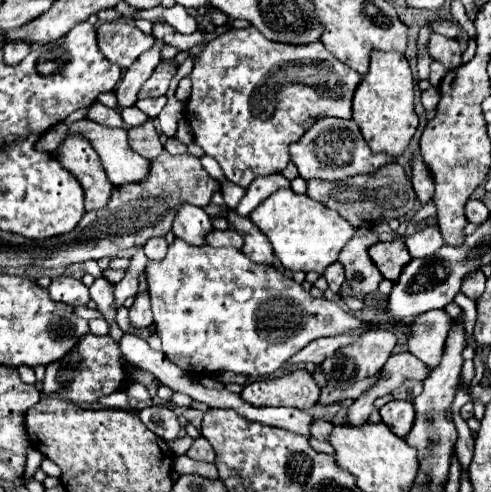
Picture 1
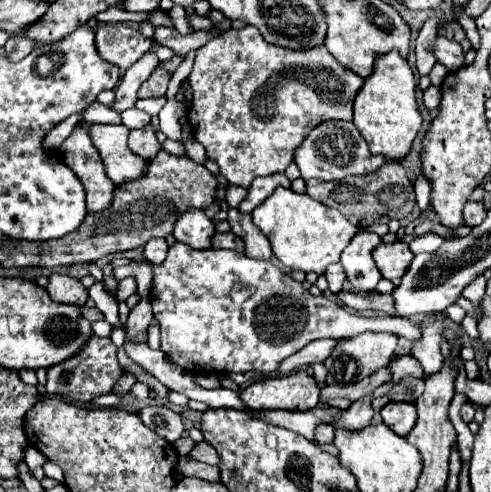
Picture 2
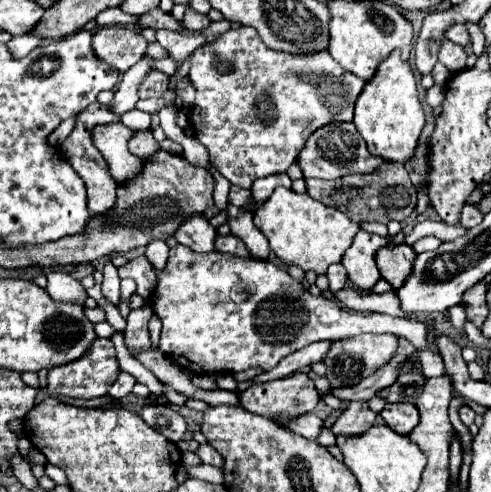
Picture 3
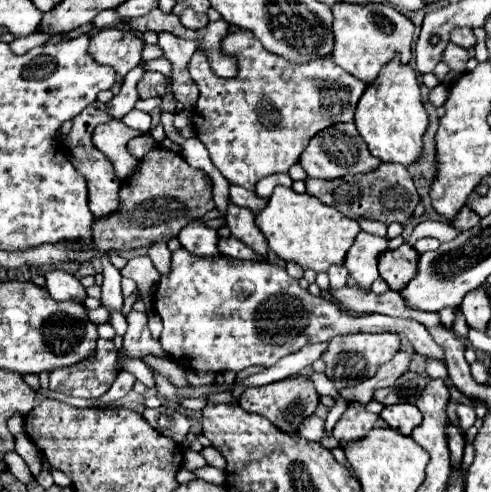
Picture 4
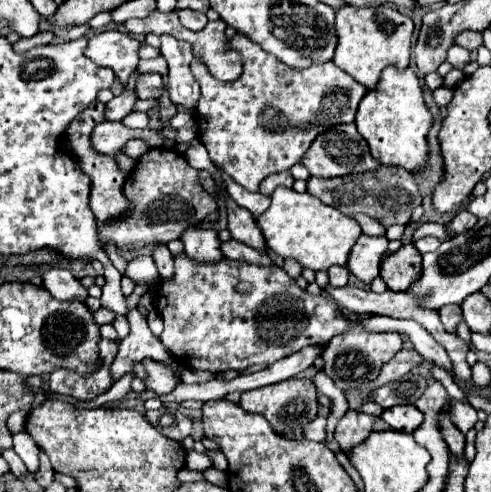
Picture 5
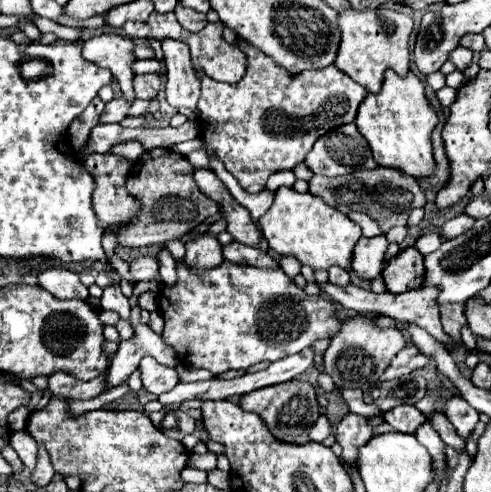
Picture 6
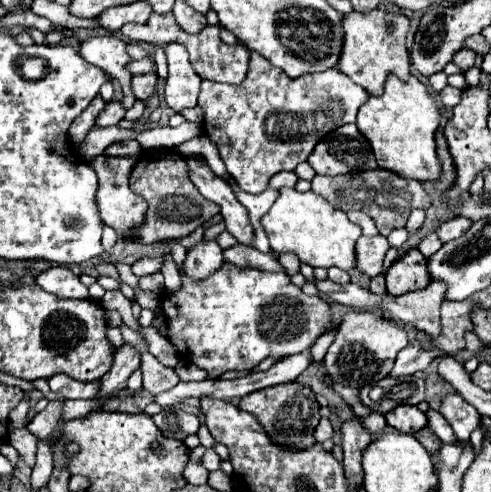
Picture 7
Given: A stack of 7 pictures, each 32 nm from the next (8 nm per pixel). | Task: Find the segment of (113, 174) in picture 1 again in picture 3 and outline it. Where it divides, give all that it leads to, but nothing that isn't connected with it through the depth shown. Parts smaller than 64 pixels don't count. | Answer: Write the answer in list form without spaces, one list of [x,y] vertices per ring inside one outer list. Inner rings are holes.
[[[122,122],[96,126],[92,130],[92,142],[104,156],[108,168],[112,170],[110,176],[116,182],[132,180],[132,176],[136,176],[136,172],[144,168],[144,162],[138,156],[134,156],[126,146],[130,136],[132,136],[132,130],[126,128]]]

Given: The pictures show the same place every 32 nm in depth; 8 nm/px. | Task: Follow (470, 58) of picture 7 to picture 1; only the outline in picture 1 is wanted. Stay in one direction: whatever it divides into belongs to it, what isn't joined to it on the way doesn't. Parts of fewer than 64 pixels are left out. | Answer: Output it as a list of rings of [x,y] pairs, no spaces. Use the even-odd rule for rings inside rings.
[[[432,32],[432,36],[430,36],[428,54],[448,70],[458,68],[462,64],[462,48],[460,48],[460,44],[456,40],[444,38],[444,36],[436,34],[436,32]]]

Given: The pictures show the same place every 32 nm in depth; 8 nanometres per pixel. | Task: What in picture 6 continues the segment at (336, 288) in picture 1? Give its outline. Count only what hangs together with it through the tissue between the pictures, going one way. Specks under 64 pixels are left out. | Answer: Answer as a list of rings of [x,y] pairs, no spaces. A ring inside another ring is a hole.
[[[332,266],[328,270],[328,274],[330,274],[332,284],[336,284],[336,286],[346,286],[348,284],[348,270],[344,270],[340,266]]]

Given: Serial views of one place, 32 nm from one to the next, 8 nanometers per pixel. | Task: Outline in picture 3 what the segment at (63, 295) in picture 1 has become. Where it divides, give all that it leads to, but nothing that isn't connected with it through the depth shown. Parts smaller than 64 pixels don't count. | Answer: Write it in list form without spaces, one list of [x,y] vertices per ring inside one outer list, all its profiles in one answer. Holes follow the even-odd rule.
[[[50,272],[48,276],[48,294],[56,302],[72,302],[84,306],[84,300],[88,298],[86,288],[80,284],[80,280],[72,278],[66,272]]]

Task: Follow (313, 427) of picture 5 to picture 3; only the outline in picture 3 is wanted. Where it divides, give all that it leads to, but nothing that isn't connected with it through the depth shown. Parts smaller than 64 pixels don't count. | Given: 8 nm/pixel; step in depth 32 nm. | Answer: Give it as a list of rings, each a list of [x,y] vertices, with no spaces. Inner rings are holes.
[[[308,414],[308,416],[296,416],[296,420],[284,420],[284,428],[302,434],[308,440],[316,440],[320,428],[322,428],[322,420],[316,414]]]

